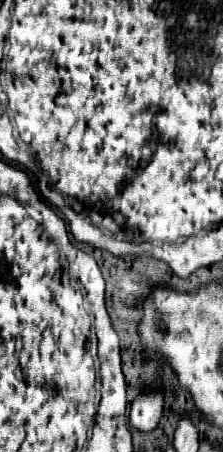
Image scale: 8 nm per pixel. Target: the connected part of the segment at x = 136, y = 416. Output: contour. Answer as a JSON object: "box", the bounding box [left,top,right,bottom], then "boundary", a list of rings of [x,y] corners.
{"box":[129,384,163,432],"boundary":[[[157,384],[157,392],[149,396],[141,396],[131,402],[129,424],[139,432],[153,432],[163,412],[163,386]]]}

